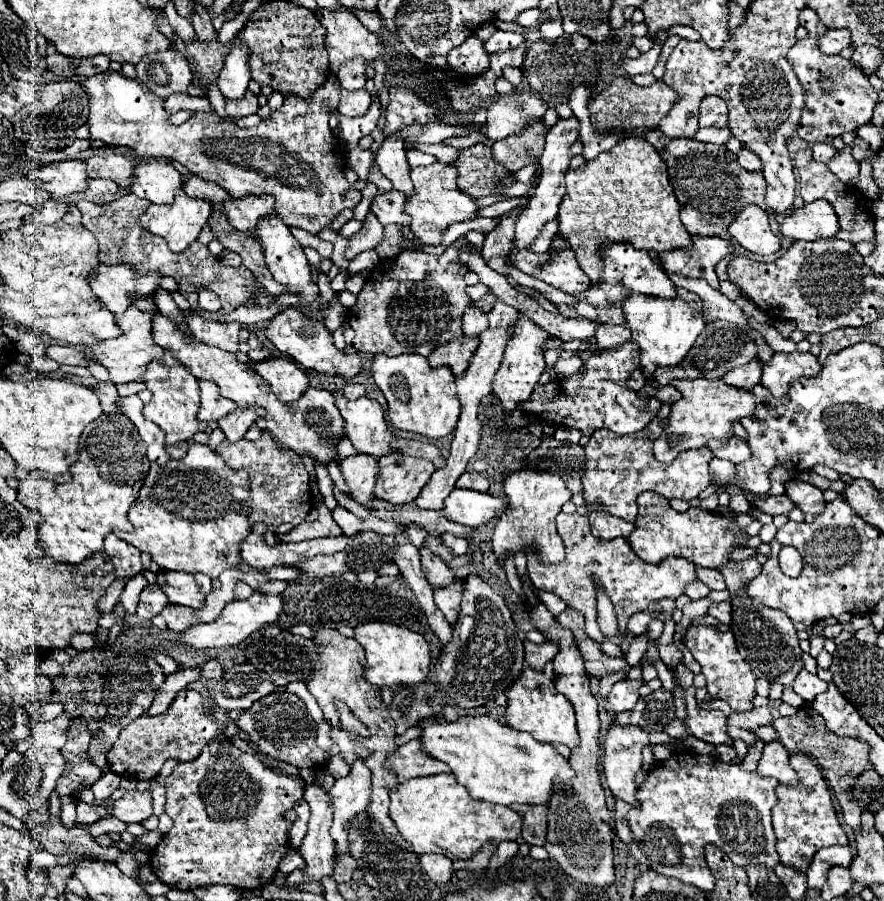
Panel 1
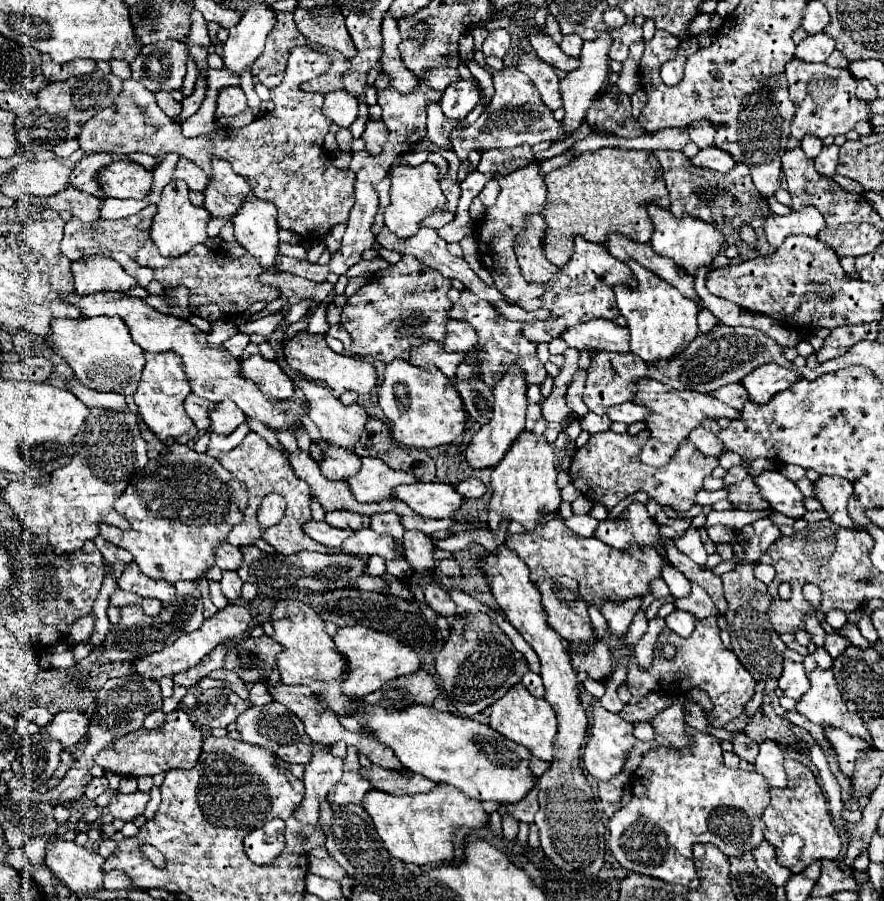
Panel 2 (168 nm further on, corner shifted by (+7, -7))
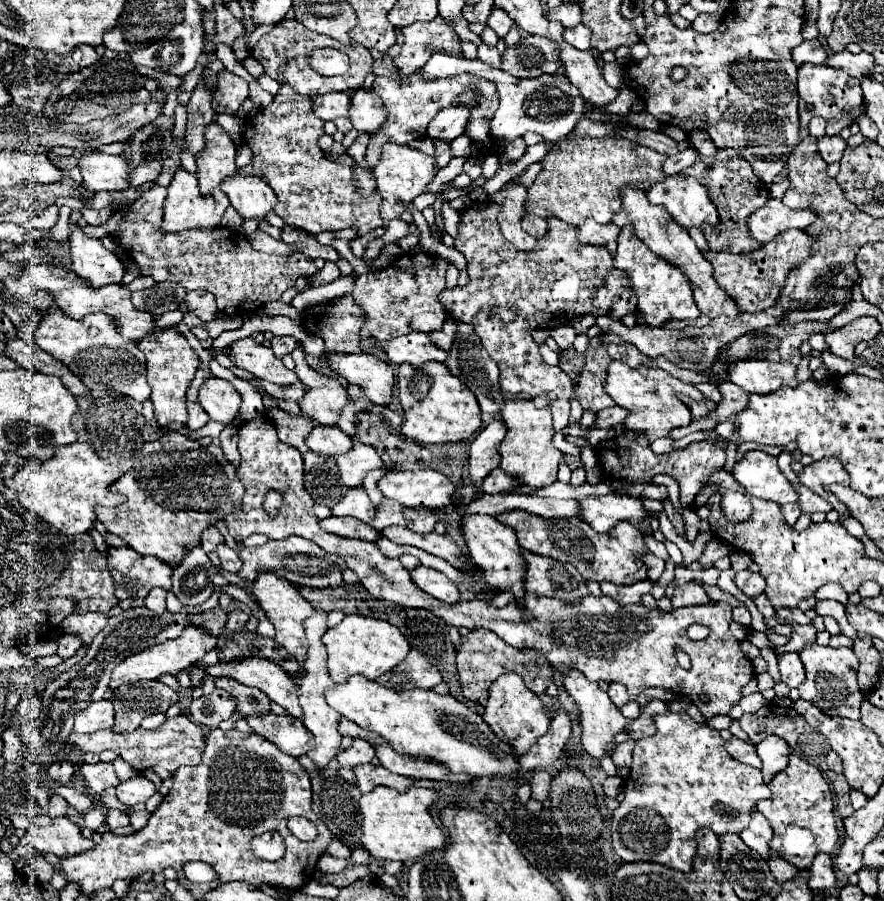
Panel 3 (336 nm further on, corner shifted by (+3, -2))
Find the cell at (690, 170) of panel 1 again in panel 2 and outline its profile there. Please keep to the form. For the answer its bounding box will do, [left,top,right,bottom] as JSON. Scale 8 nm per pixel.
[654,151,772,245]

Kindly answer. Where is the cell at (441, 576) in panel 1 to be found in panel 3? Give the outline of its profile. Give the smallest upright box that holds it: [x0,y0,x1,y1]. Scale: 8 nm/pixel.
[404,508,436,534]

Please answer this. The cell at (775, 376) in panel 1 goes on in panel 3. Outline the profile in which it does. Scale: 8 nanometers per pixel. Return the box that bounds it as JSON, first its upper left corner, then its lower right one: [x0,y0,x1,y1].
[730,360,796,394]

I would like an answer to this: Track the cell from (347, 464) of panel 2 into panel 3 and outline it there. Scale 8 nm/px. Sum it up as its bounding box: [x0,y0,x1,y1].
[306,426,352,458]

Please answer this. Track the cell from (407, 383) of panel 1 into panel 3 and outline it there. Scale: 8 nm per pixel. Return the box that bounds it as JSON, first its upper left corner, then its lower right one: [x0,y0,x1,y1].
[398,362,480,444]

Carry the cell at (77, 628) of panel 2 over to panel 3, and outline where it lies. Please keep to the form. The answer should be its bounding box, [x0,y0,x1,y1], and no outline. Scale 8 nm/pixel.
[58,634,82,658]

